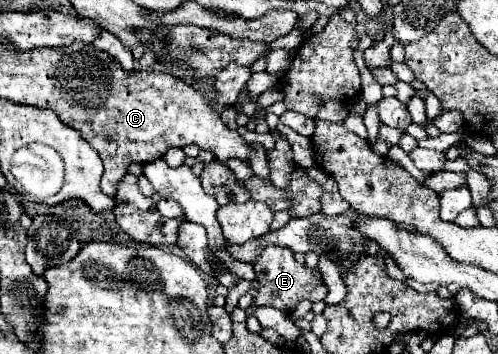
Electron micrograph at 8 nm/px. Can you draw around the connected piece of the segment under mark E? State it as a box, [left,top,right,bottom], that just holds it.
[245,245,327,315]

